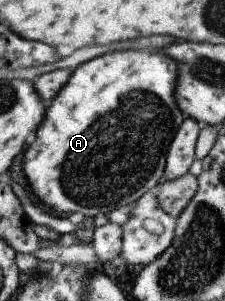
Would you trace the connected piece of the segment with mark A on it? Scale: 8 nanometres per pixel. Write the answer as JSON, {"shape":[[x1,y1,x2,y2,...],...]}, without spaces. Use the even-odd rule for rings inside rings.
{"shape":[[121,50,113,52,101,58,95,58,79,70,75,70,71,80,63,86,63,90,47,105,48,110,45,120,35,132,34,140,31,146,24,152,22,168,25,170,25,178,34,194,44,201,47,207,57,212,79,212,85,217,94,218,99,214,109,214,123,206,135,204,139,198,143,198,151,188,159,185,166,176,168,154,172,147,172,142,181,128,186,115,179,106,175,92,178,89,179,82,179,63,174,58,169,58,163,52,149,52,149,50]]}

